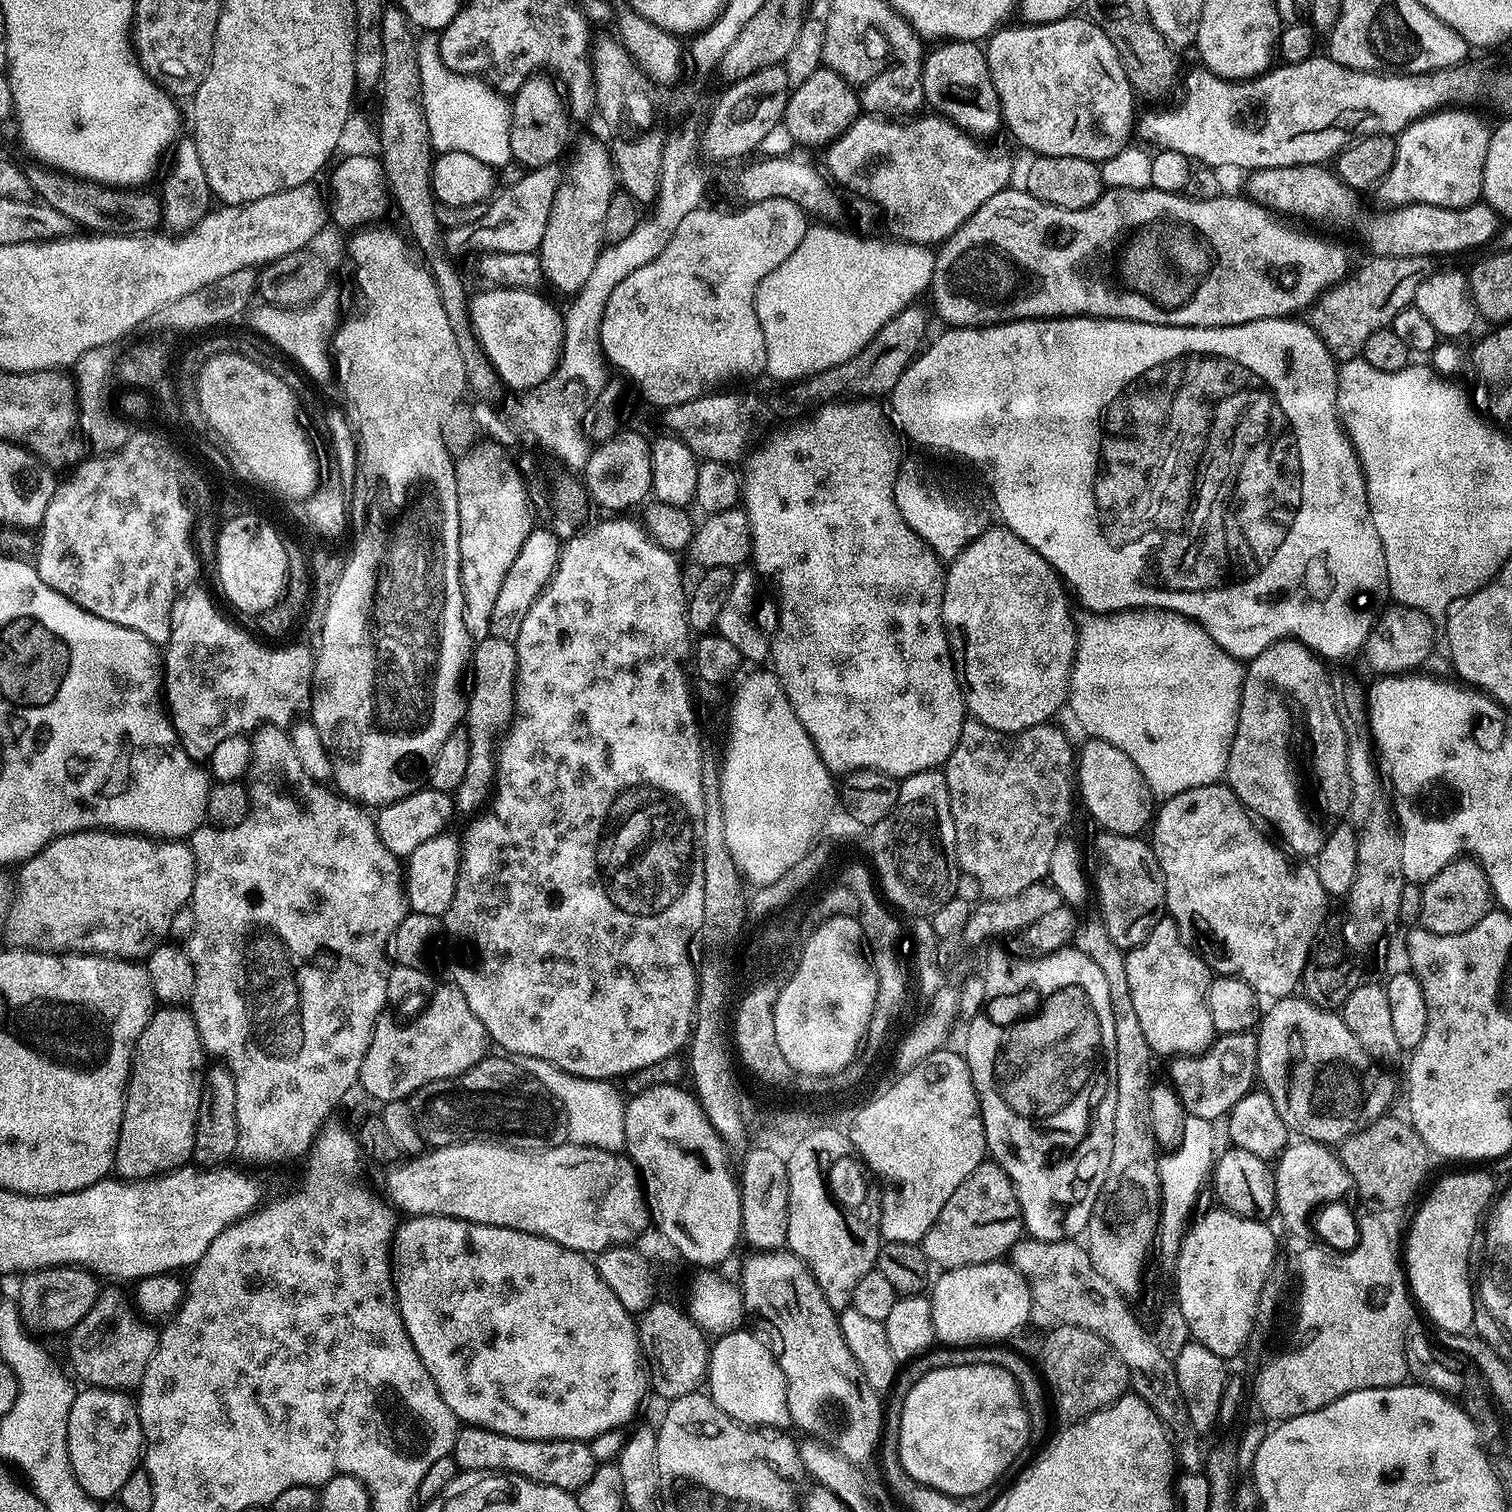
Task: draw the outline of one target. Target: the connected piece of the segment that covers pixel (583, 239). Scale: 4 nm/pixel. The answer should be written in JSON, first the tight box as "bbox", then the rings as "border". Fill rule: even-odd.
{"bbox":[538,140,618,294],"border":[[[596,140],[582,141],[568,168],[566,164],[560,189],[556,192],[550,218],[546,222],[546,234],[542,234],[538,249],[545,277],[560,291],[575,294],[586,278],[590,278],[590,270],[594,270],[594,262],[606,240],[604,219],[612,208],[612,195],[616,188],[618,192],[618,177],[611,151]]]}

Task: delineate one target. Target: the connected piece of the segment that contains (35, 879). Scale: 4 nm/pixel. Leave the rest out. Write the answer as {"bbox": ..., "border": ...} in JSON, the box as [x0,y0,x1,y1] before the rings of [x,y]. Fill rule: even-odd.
{"bbox":[2,830,196,961],"border":[[[93,830],[91,832],[71,832],[65,836],[58,836],[51,840],[37,856],[25,860],[19,869],[20,880],[15,881],[12,904],[8,907],[8,917],[2,926],[2,932],[14,948],[27,948],[29,950],[47,949],[57,954],[87,954],[90,956],[112,956],[116,960],[139,961],[147,958],[152,951],[165,943],[168,931],[176,920],[180,911],[189,907],[194,878],[196,877],[196,863],[191,847],[184,842],[157,842],[155,839],[138,836],[135,834],[119,834],[107,830]]]}

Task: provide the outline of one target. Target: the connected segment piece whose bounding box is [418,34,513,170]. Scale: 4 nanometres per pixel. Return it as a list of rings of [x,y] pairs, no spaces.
[[[424,34],[418,40],[418,66],[422,74],[422,106],[437,153],[461,152],[486,162],[494,170],[513,163],[510,146],[512,109],[509,101],[487,80],[455,72],[440,61],[440,37]]]

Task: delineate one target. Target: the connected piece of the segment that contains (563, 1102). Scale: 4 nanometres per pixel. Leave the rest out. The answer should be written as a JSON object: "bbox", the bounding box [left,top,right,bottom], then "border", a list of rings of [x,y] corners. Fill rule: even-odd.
{"bbox":[518,1056,626,1152],"border":[[[521,1056],[518,1060],[519,1067],[533,1080],[542,1082],[546,1090],[553,1096],[557,1105],[562,1106],[562,1116],[566,1121],[567,1139],[574,1144],[581,1144],[587,1148],[601,1148],[607,1152],[620,1152],[624,1148],[626,1130],[624,1129],[624,1106],[625,1097],[620,1097],[620,1092],[615,1088],[615,1083],[607,1080],[587,1080],[581,1076],[572,1076],[568,1072],[562,1071],[557,1064],[546,1062],[542,1058],[530,1058]]]}

